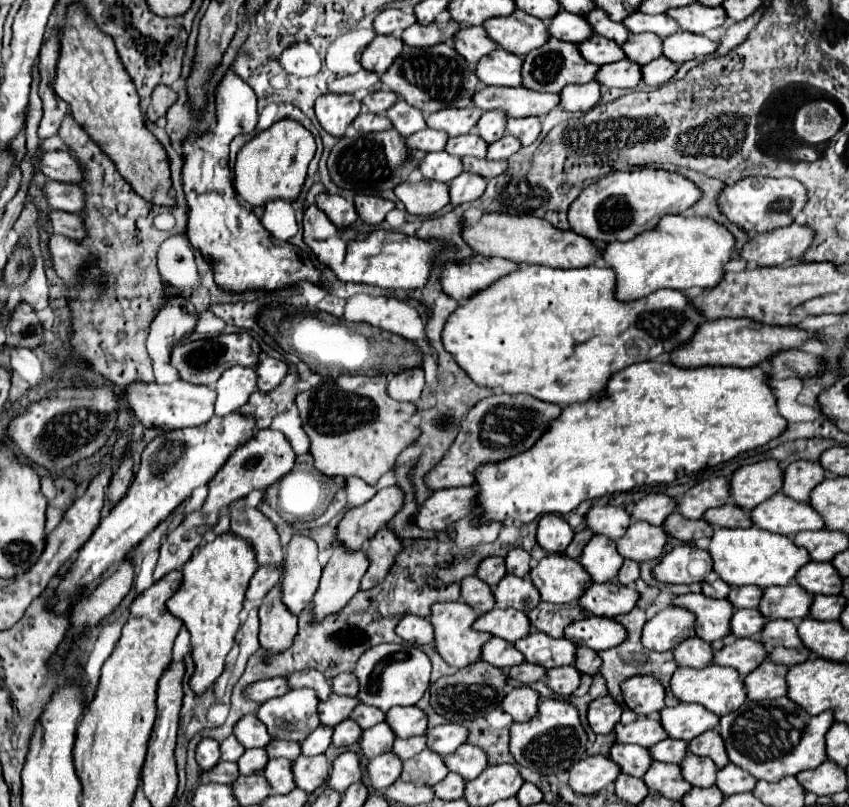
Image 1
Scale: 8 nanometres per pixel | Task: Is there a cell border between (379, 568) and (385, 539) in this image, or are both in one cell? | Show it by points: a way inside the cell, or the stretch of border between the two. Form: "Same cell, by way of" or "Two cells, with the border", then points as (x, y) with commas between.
Same cell, by way of (393, 551)

